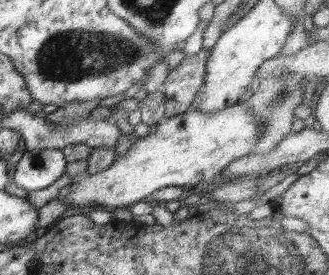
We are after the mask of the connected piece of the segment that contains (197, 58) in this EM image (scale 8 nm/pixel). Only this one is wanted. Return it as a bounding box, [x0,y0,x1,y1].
[161,49,210,117]

